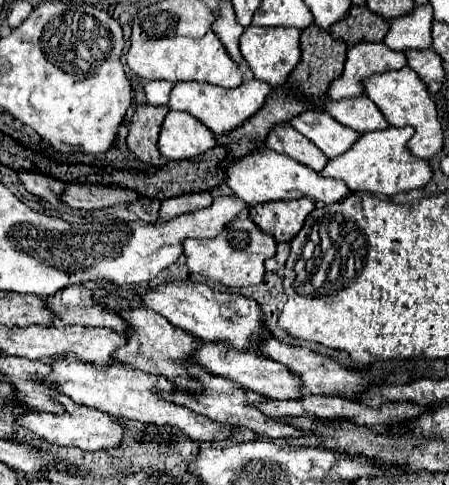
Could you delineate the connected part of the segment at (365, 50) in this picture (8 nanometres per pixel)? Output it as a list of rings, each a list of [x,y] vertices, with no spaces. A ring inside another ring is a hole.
[[[361,42],[347,50],[345,70],[339,80],[333,80],[329,90],[331,100],[357,98],[365,94],[363,80],[377,72],[401,70],[403,66],[407,66],[407,56],[403,52],[387,48],[385,42]]]

